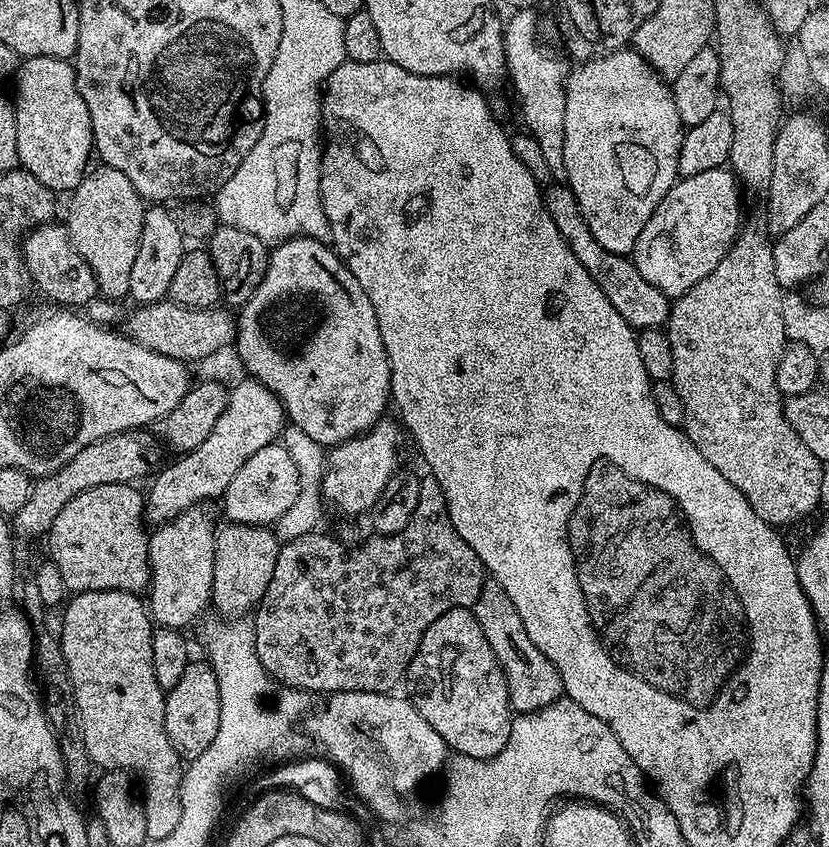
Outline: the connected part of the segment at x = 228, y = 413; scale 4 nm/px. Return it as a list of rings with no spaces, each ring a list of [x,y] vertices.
[[[244,378],[241,384],[231,385],[222,418],[210,430],[206,442],[194,450],[183,453],[173,464],[165,463],[155,473],[156,481],[146,492],[146,516],[153,525],[167,524],[186,510],[203,505],[203,500],[223,497],[234,474],[242,470],[246,458],[258,454],[262,446],[270,446],[281,439],[286,427],[282,402],[264,384]]]

